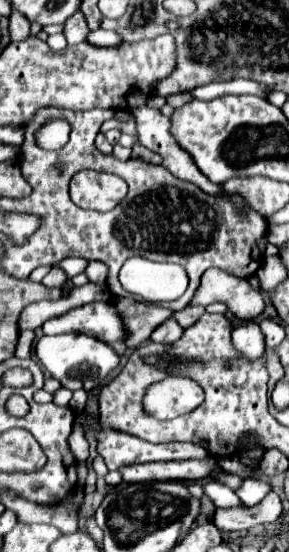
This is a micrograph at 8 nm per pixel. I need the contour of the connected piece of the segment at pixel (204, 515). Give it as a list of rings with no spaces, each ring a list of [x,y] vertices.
[[[203,496],[201,499],[201,510],[198,514],[198,520],[194,522],[194,526],[198,524],[204,524],[204,522],[210,522],[212,520],[212,514],[214,514],[214,504],[206,496]]]

